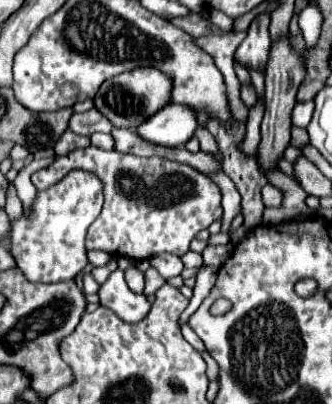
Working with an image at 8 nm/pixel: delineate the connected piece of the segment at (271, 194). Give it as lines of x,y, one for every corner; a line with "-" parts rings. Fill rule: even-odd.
267,183
263,187
263,205
265,207
281,207
281,191

